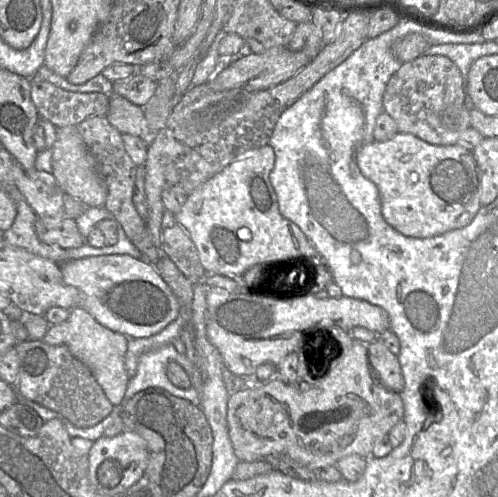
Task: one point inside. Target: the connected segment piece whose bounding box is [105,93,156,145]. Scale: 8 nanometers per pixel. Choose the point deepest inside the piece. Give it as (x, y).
(127, 117)

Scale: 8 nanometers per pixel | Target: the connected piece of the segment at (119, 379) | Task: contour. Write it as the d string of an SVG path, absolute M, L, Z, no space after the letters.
M75 307L68 319L50 325L42 340L48 345L66 347L75 358L90 369L111 404L119 406L122 403L130 381L125 368L125 354L129 342L127 336L104 327L83 307Z

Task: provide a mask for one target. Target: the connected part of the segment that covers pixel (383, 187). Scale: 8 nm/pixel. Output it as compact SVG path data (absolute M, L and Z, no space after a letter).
M398 132L390 140L361 146L355 159L361 173L379 190L385 221L405 236L429 238L462 228L482 206L474 155L459 145L432 145Z

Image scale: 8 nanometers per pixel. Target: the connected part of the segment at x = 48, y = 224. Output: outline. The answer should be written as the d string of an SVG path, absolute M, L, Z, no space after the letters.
M37 217L35 231L39 240L62 249L78 248L86 243L86 238L79 232L76 221L68 217L62 220Z

